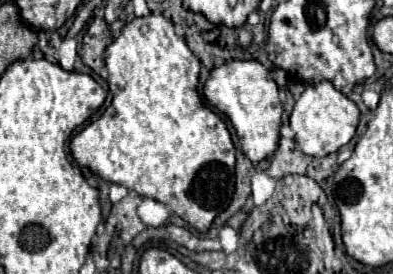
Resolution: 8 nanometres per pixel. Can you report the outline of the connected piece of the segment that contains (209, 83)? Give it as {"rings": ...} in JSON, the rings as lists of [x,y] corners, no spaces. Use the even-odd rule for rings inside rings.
{"rings":[[[229,61],[221,67],[215,67],[205,81],[203,95],[213,107],[217,107],[219,113],[227,115],[239,137],[245,157],[251,159],[253,165],[277,151],[283,105],[279,101],[277,83],[269,79],[269,71],[259,61]]]}

